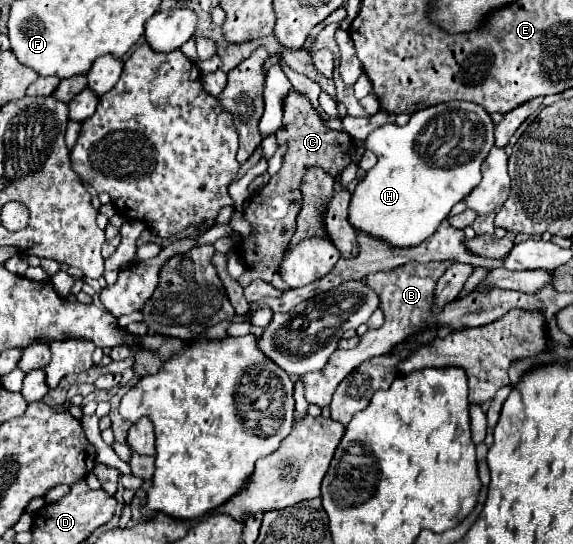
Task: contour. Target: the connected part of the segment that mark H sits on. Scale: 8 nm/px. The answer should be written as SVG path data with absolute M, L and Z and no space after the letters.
M446 102L414 112L406 126L376 128L364 146L378 156L378 164L358 182L348 220L392 248L404 248L436 232L452 206L480 184L480 166L494 146L494 122L480 104Z

